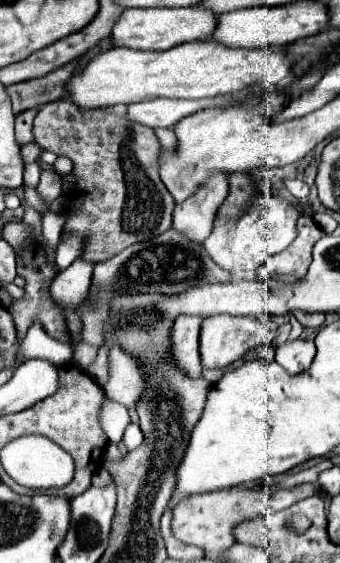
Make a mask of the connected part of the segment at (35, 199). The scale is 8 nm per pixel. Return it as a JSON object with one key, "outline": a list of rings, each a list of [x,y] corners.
{"outline":[[[25,186],[25,202],[27,202],[29,206],[33,206],[33,208],[35,208],[37,212],[41,212],[41,214],[47,210],[47,208],[41,204],[41,198],[37,196],[37,190],[35,190],[35,188],[27,188],[27,186]]]}

